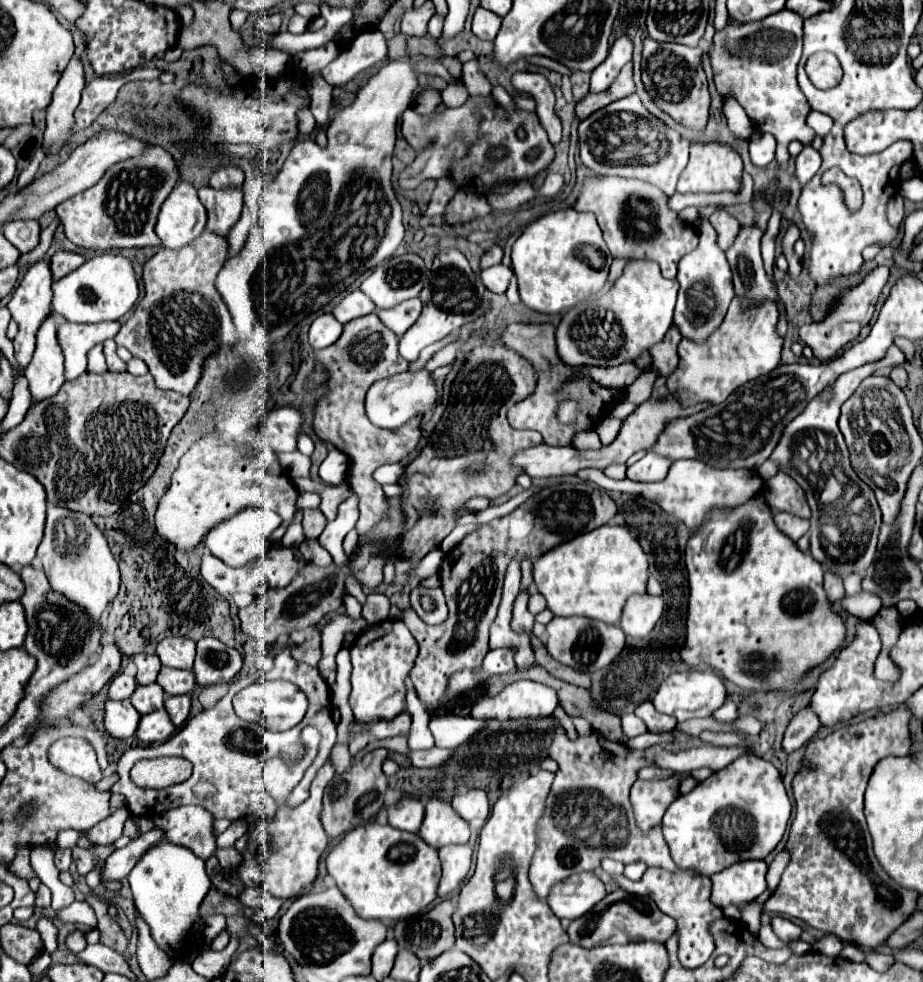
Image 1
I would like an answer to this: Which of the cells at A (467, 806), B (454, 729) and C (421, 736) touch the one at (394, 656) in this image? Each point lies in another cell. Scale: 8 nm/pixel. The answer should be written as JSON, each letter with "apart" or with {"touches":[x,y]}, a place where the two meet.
{"A":"apart","B":"apart","C":{"touches":[405,690]}}

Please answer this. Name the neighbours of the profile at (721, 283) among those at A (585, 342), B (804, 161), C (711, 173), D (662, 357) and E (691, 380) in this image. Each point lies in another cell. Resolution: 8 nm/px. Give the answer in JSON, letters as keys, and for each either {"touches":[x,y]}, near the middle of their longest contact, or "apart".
{"A":{"touches":[676,301]},"B":"apart","C":"apart","D":{"touches":[678,330]},"E":{"touches":[714,331]}}

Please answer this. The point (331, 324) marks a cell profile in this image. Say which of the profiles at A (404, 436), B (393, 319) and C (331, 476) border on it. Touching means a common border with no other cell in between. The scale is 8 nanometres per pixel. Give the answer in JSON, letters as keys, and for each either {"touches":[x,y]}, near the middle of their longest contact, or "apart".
{"A":{"touches":[334,341]},"B":"apart","C":"apart"}

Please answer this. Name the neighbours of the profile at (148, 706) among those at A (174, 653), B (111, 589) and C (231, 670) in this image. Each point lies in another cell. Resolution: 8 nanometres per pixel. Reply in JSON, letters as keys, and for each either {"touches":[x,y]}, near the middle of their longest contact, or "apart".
{"A":"apart","B":"apart","C":"apart"}

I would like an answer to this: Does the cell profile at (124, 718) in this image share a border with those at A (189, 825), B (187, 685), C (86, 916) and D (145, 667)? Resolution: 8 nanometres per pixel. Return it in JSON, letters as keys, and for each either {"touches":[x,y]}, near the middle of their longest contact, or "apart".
{"A":"apart","B":"apart","C":"apart","D":"apart"}

